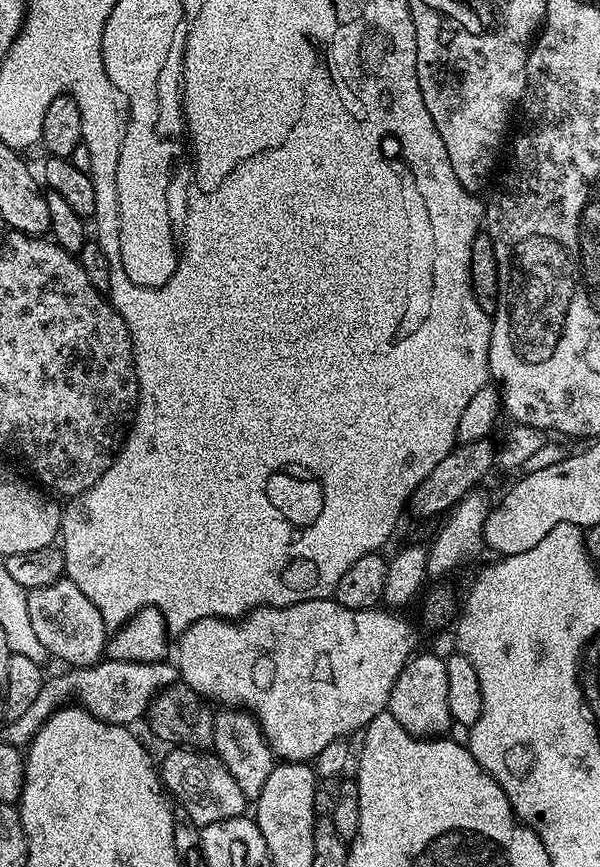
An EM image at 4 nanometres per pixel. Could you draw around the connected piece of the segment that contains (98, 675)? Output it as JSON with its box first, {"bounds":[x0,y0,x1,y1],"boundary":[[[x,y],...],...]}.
{"bounds":[3,658,178,749],"boundary":[[[105,658],[99,664],[92,664],[89,668],[64,670],[61,676],[49,675],[45,679],[41,692],[38,693],[38,698],[34,698],[33,705],[18,718],[5,723],[3,743],[13,744],[14,747],[23,749],[31,744],[36,732],[52,717],[57,708],[63,708],[72,701],[98,719],[105,720],[107,724],[135,725],[135,720],[145,719],[152,701],[165,688],[171,688],[177,683],[177,680],[178,669],[175,663],[126,662],[111,658]]]}

